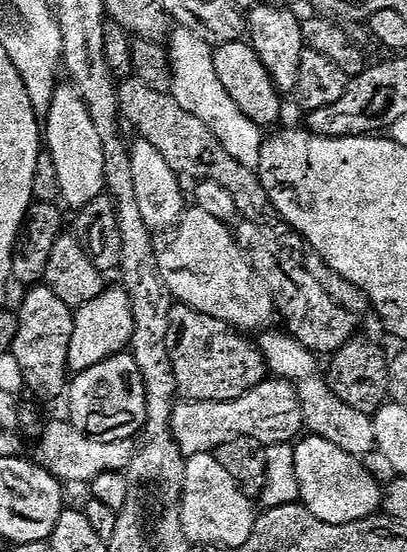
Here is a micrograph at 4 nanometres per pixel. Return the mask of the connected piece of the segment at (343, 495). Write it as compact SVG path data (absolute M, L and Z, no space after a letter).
M313 434L305 438L297 441L294 465L298 494L309 512L320 522L329 524L347 524L375 515L381 509L384 488L372 478L365 463L324 438Z

